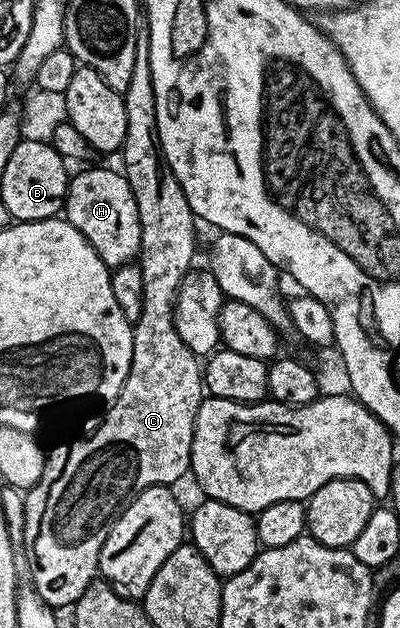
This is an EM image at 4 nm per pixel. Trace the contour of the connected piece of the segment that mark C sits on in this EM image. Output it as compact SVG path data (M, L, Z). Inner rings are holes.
M142 21L137 27L138 33L138 49L134 49L134 74L130 76L130 85L126 85L126 89L122 92L124 96L124 104L126 105L126 141L122 148L122 156L124 155L124 167L122 166L122 173L127 177L130 189L134 193L134 201L138 205L138 221L140 222L140 253L138 262L142 269L142 313L134 321L132 329L132 360L130 361L130 373L126 377L126 381L122 385L120 395L113 399L111 404L103 408L104 415L89 414L89 419L81 418L79 420L80 428L73 433L69 439L64 439L57 445L53 451L47 452L44 468L42 469L42 477L32 487L27 488L24 496L24 541L22 544L22 551L28 554L28 571L32 588L38 593L38 597L42 597L42 601L46 601L46 605L50 605L54 609L71 608L78 601L78 597L82 597L82 593L86 593L86 589L97 578L100 570L100 553L102 551L102 541L106 541L106 537L112 528L112 522L131 505L136 498L141 495L147 487L158 487L161 485L176 485L183 475L189 474L192 465L192 438L194 437L194 425L198 417L198 409L200 404L206 398L206 388L204 385L204 377L202 374L202 363L197 355L190 349L186 349L186 341L182 341L182 337L178 337L178 329L174 329L174 321L172 320L172 310L176 304L176 294L182 285L182 277L186 277L188 271L193 270L194 263L192 258L196 255L196 226L198 220L196 215L190 209L190 201L186 201L186 193L182 189L182 185L178 181L178 177L174 177L174 173L170 169L170 165L164 156L164 150L160 144L158 137L158 109L154 101L154 81L150 73L150 37L147 22Z

